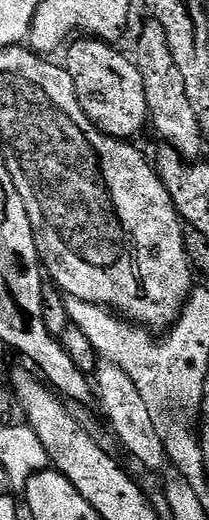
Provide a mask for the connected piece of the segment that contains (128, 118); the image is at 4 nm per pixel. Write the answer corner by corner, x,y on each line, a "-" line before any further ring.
81,36
64,51
63,65
75,84
75,96
79,96
79,104
90,120
107,136
133,140
150,121
147,95
136,61
117,49
100,38

